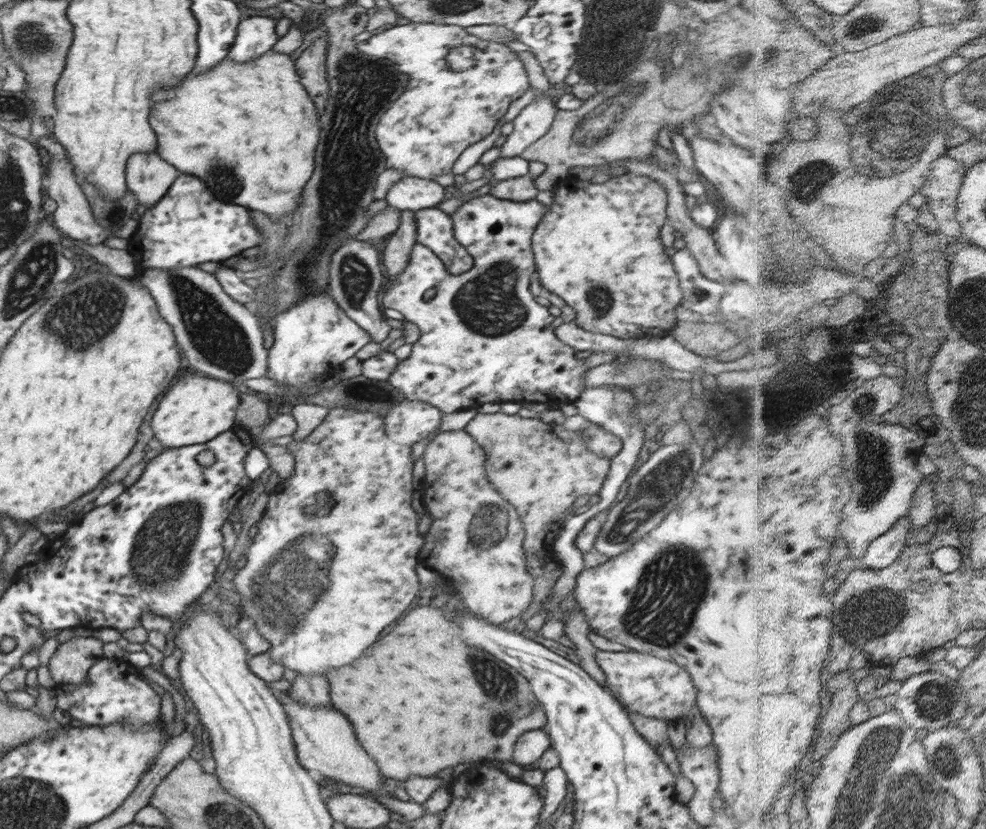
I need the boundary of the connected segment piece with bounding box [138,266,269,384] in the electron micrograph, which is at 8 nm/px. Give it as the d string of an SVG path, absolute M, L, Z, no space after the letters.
M199 267L146 269L138 275L141 284L151 292L160 314L174 328L176 342L190 367L207 377L234 384L266 377L268 352L260 318L250 307L236 302L212 274Z

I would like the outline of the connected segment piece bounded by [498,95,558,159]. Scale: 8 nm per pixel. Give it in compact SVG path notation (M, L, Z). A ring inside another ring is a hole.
M546 95L534 99L524 107L511 121L514 124L514 130L501 146L502 153L498 159L518 157L528 146L542 138L550 130L557 109L552 99Z

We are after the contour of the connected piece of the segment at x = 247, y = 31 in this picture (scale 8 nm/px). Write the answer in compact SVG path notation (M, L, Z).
M243 16L227 57L245 63L268 52L278 42L277 19L264 16Z

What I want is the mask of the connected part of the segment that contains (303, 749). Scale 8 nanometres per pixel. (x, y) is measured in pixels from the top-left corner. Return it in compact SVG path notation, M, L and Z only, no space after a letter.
M278 691L277 697L282 702L284 710L289 716L292 727L291 733L297 752L297 759L302 768L316 770L325 777L336 782L344 782L352 786L362 787L366 792L374 792L384 796L392 795L392 787L384 784L376 762L362 750L358 744L352 724L340 712L326 708L326 706L309 706L293 700L289 691Z

